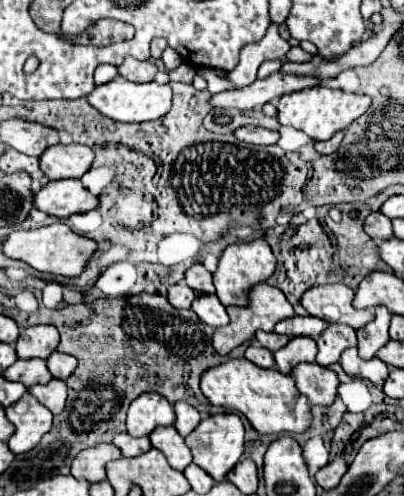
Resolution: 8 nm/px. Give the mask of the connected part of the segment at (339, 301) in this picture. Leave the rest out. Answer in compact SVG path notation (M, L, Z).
M313 286L313 290L307 290L301 298L303 308L329 324L347 324L355 330L369 324L375 316L371 310L355 310L351 306L353 290L349 286Z

